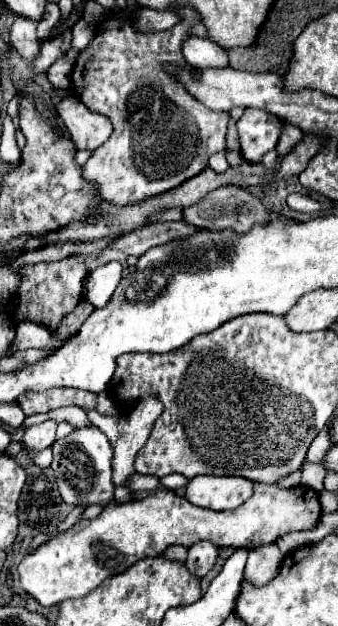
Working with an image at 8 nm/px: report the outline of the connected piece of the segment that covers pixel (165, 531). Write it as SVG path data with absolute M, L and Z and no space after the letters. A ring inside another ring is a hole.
M255 483L253 495L231 511L195 507L185 497L177 497L171 489L157 489L145 499L125 505L109 503L99 517L81 521L31 551L19 565L21 587L43 607L51 607L65 599L85 597L97 589L103 579L127 571L143 557L163 555L169 545L191 547L197 541L211 541L215 547L257 549L275 543L287 533L311 531L317 527L319 519L319 495L305 485L283 489L279 485Z

